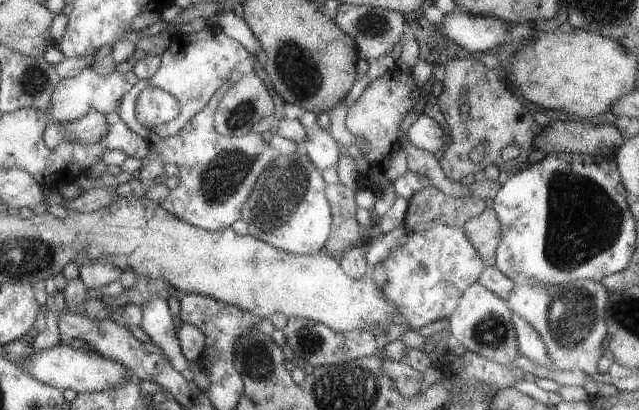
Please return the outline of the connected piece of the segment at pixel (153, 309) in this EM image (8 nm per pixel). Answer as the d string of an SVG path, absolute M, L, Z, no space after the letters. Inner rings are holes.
M156 296L144 306L140 324L149 338L164 350L164 354L178 372L195 365L182 352L166 296Z

